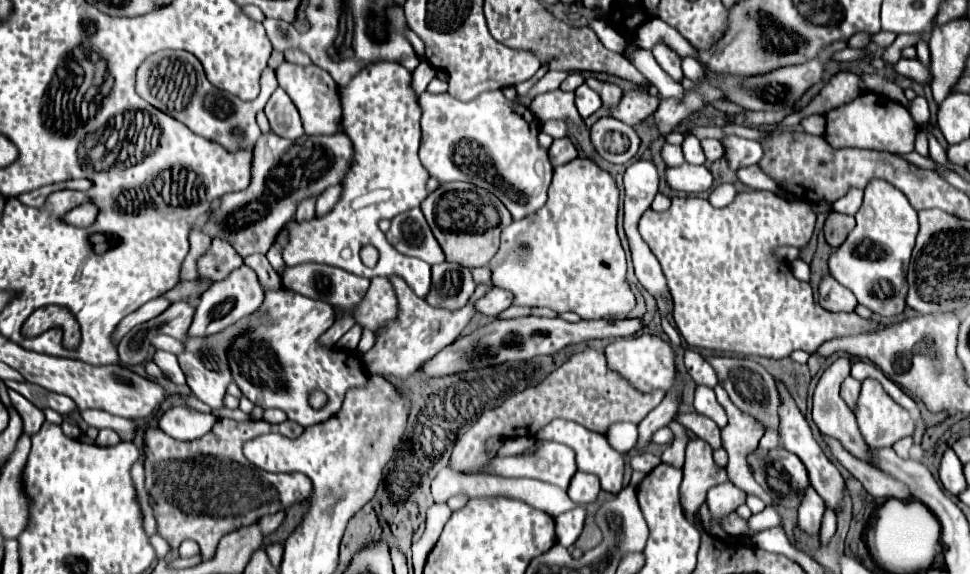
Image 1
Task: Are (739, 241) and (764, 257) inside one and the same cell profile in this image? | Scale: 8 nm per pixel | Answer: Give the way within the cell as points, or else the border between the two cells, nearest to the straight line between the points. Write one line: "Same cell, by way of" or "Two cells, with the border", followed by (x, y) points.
Same cell, by way of (754, 244)

